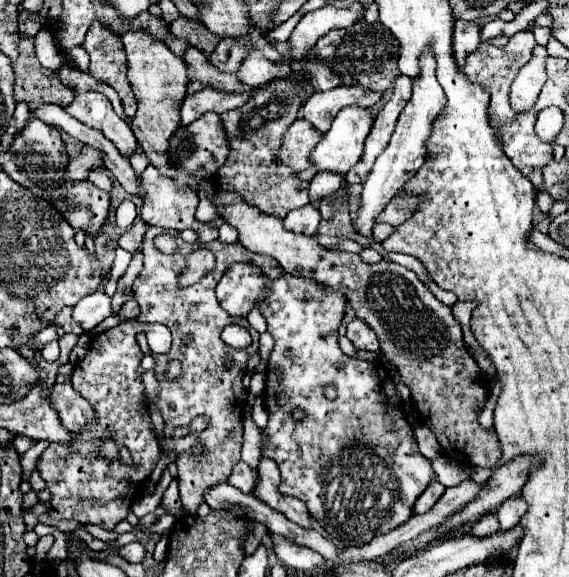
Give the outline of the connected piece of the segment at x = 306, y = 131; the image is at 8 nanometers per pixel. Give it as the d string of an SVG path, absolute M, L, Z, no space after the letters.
M297 118L281 140L281 146L277 150L277 162L291 166L295 172L307 170L311 166L311 150L321 142L321 138L323 134L319 130L315 130L307 120Z

